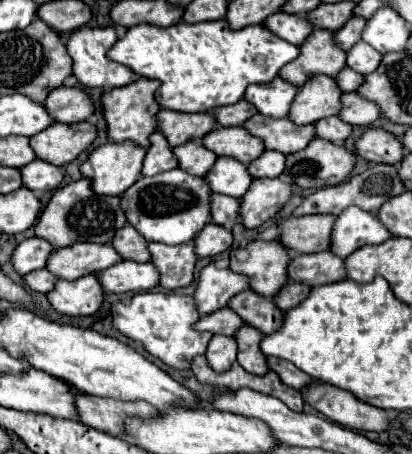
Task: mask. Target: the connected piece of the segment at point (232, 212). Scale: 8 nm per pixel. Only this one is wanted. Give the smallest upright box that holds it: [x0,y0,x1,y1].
[212,194,240,226]

